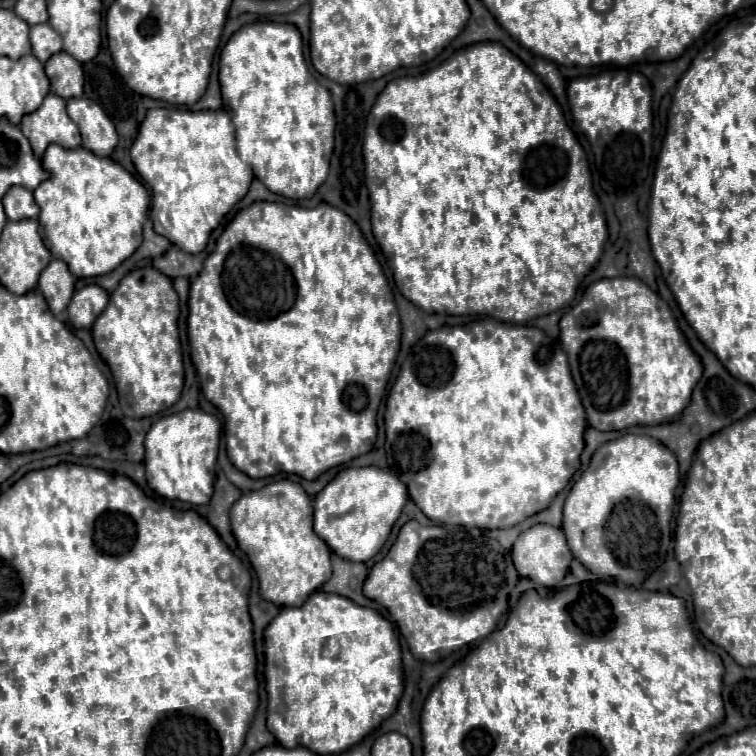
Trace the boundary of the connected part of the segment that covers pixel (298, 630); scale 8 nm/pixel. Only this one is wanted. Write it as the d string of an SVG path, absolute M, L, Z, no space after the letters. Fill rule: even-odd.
M315 591L309 595L307 603L301 607L285 607L281 613L269 623L265 629L265 681L267 681L267 695L269 695L269 705L267 705L267 715L269 723L267 729L277 737L277 741L283 747L307 747L315 751L317 755L337 755L349 751L353 745L357 745L365 735L375 731L387 717L391 717L397 709L399 697L403 693L403 669L401 669L401 647L399 647L399 637L393 629L393 623L387 621L381 613L369 607L361 607L353 603L347 597L325 593L325 591Z

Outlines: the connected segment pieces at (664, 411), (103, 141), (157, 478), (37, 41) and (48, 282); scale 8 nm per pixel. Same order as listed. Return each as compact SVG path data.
M613 277L589 285L583 299L561 319L561 345L569 355L587 421L597 431L621 431L635 425L673 423L691 403L691 393L703 377L703 363L679 331L669 305L641 279Z
M69 99L67 113L77 123L83 147L99 157L109 157L119 141L113 121L91 99Z
M185 409L155 421L145 437L145 471L149 487L167 499L179 499L193 505L209 503L215 483L219 433L221 425L217 417L201 409Z
M41 23L41 25L31 27L31 35L29 37L31 37L33 55L41 63L45 63L51 55L61 51L61 39L59 39L59 35L55 33L55 29L49 23Z
M51 259L51 263L41 273L37 287L45 295L51 313L61 315L71 301L75 289L75 277L69 273L65 261Z

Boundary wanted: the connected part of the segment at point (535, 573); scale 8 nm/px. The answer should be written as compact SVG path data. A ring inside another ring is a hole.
M533 525L531 529L523 531L517 537L517 541L511 549L511 555L513 555L515 569L519 571L521 577L527 577L545 587L557 587L563 581L563 577L567 575L569 565L573 561L565 533L559 527L551 527L551 525Z

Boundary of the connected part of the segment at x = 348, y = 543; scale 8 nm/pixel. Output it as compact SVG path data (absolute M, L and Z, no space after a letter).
M349 467L315 497L313 529L339 557L365 563L387 543L407 497L407 487L397 475L379 467Z

